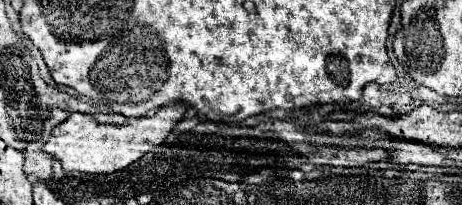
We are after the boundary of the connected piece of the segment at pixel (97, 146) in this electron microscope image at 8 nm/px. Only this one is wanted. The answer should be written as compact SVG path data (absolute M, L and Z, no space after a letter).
M176 102L170 106L158 108L152 116L144 116L138 120L122 122L122 124L100 124L96 118L86 114L72 114L66 122L58 124L46 146L44 152L52 154L56 160L62 162L66 172L86 172L86 174L114 174L130 166L142 158L142 154L150 152L152 148L160 146L166 136L174 130L176 122L180 122L186 114L188 106L184 102Z

